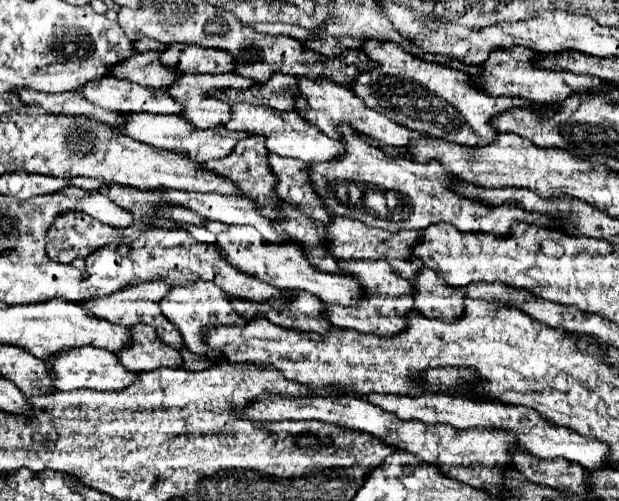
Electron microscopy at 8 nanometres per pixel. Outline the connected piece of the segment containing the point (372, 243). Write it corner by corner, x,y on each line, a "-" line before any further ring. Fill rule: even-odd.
334,217
334,221
328,225
328,233
330,233
330,251
332,255
336,255
338,259
350,261
350,259
382,259
386,263
390,263
396,273
408,281
414,281
416,273
422,269
422,261
412,253
412,243
414,243
414,231
406,231
404,235
398,237
398,233
390,233
384,229
376,229
376,227
368,227
360,221
354,219
344,219
344,217

